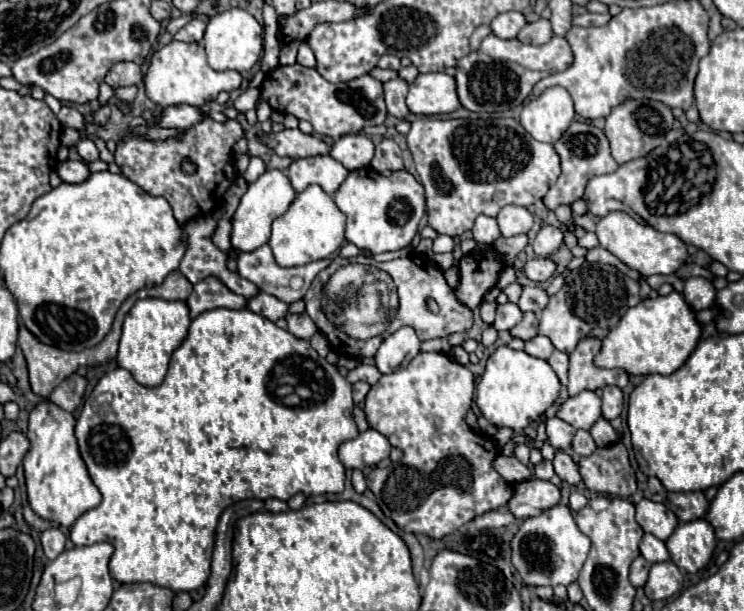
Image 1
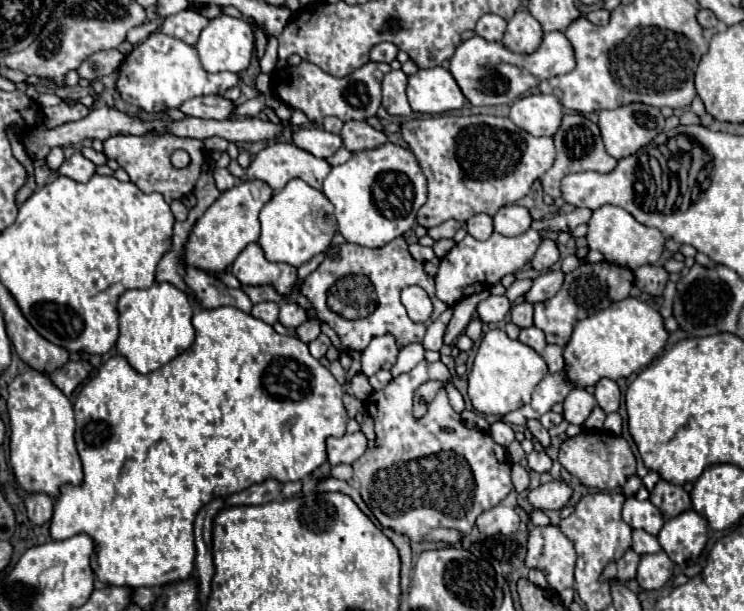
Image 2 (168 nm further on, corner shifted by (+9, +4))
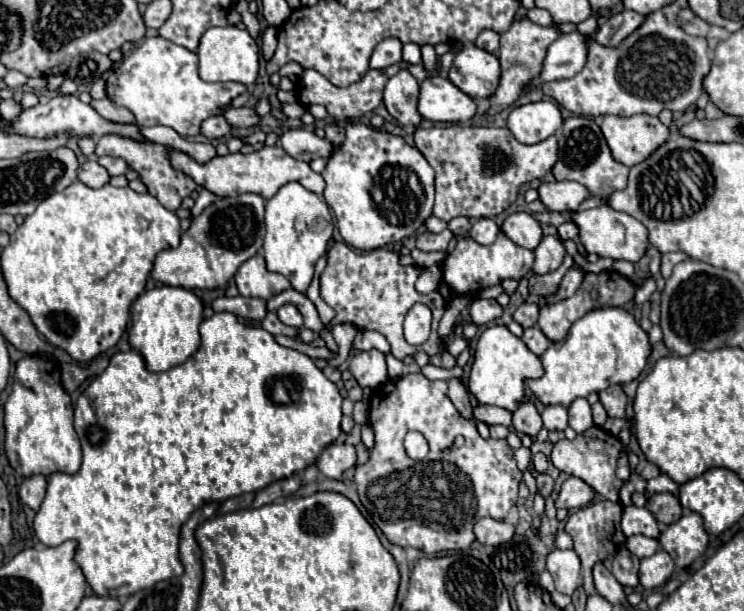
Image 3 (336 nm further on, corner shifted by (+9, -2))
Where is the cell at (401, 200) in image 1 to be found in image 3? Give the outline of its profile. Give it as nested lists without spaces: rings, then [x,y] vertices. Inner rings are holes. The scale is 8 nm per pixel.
[[[349,121],[345,127],[343,143],[337,149],[333,149],[329,163],[325,165],[321,175],[327,183],[323,197],[327,205],[333,209],[337,229],[345,243],[355,249],[373,251],[397,243],[405,237],[415,235],[417,229],[431,217],[435,199],[435,171],[431,169],[423,153],[417,147],[407,145],[405,139],[399,135],[373,129],[361,121]]]

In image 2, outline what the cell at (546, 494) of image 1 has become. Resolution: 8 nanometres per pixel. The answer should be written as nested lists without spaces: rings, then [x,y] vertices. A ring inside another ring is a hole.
[[[549,481],[549,483],[541,483],[535,489],[529,489],[527,499],[535,509],[541,509],[541,511],[555,509],[555,511],[559,511],[569,503],[571,493],[573,491],[563,481]]]

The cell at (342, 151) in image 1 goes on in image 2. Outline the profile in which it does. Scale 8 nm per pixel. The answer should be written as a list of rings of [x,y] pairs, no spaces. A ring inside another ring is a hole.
[[[307,127],[307,129],[299,129],[293,135],[293,143],[309,153],[313,153],[315,157],[331,157],[335,155],[341,147],[343,147],[343,139],[341,135],[329,133],[321,127]]]

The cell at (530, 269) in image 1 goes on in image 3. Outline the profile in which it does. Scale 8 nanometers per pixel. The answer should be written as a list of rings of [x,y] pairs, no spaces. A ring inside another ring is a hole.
[[[543,237],[539,247],[535,249],[535,265],[533,271],[543,275],[555,271],[565,259],[565,245],[557,237]]]

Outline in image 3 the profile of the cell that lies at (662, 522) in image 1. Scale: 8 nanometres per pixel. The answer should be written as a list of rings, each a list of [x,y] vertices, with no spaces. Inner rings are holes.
[[[623,507],[623,519],[621,519],[621,529],[625,533],[625,537],[631,535],[645,535],[645,537],[659,537],[659,527],[657,521],[653,517],[651,511],[647,511],[645,507]]]

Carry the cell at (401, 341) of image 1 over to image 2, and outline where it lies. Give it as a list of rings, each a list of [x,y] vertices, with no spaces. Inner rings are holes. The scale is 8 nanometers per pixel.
[[[391,333],[373,337],[367,349],[361,353],[361,371],[371,377],[379,369],[391,369],[399,355],[399,345]]]

